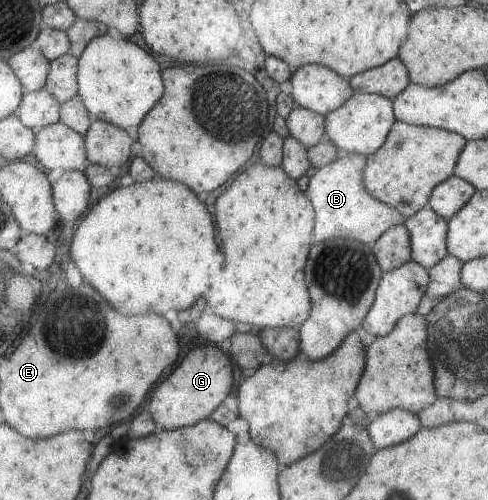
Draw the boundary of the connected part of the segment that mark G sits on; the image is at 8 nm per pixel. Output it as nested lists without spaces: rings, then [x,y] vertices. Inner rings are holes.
[[[202,345],[190,351],[175,371],[156,387],[151,401],[146,405],[145,409],[157,423],[156,431],[190,427],[211,418],[233,389],[233,367],[231,356],[221,347]]]

